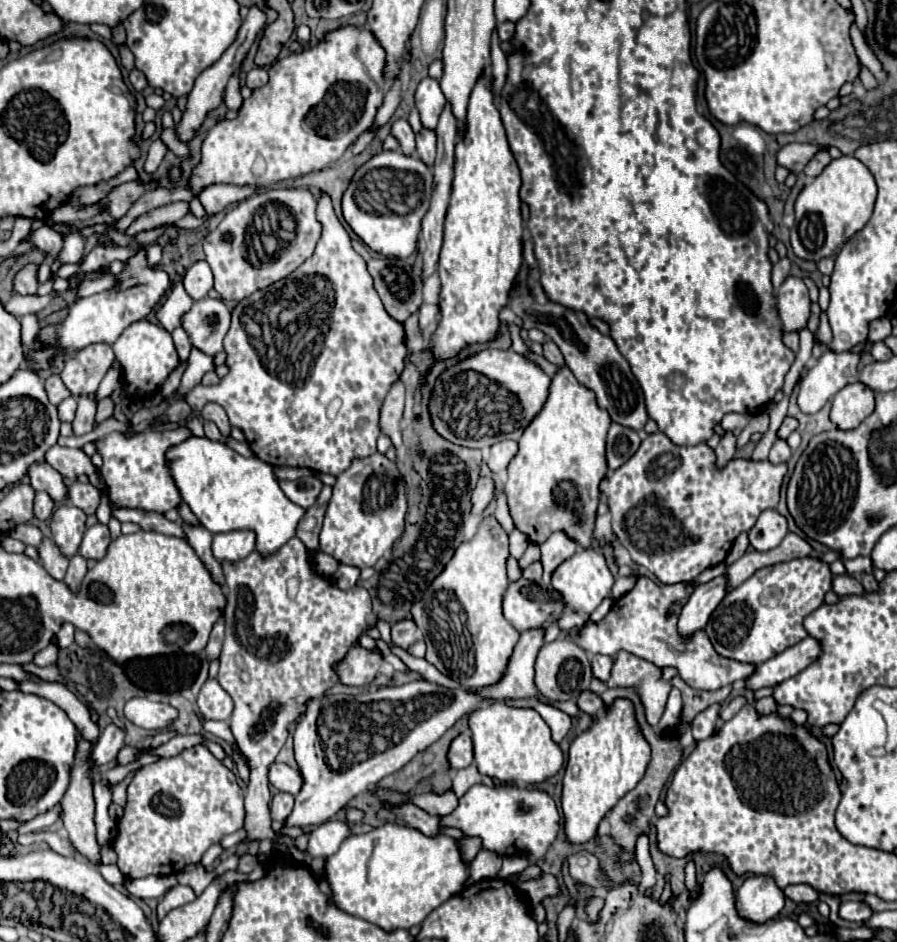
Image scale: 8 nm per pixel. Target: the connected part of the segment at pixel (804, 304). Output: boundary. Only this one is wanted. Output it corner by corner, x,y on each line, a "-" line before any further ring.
789,276
777,290
777,308
785,332
801,330
809,320
809,290
801,278

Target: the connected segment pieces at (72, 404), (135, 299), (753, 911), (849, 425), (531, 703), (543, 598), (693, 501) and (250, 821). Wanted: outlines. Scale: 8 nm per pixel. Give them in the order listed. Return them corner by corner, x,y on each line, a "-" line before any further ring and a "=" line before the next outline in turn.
75,396
65,398
65,400
57,406
57,410
59,410
59,420
61,420
61,422
73,422
75,410
77,410
77,398
75,398
=
145,250
139,252
135,258
131,258
127,266
129,268
119,274
121,284
115,290
107,290
107,292
83,298
71,306
65,320
53,326
39,328
35,336
35,342
39,342
39,346
31,350
29,356
25,358
29,370
41,372
41,370
51,368
55,362
55,356
59,356
61,352
77,352
91,344
99,344
99,342
113,344
129,324
143,320
153,310
153,306
163,298
163,294
171,286
169,276
157,268
147,266
=
749,876
735,894
735,906
743,920
763,924
775,918
785,904
783,890
775,886
773,878
=
853,382
853,384
843,386
833,396
831,420
841,430
853,430
873,410
875,410
875,392
861,382
=
521,698
521,700
503,700
507,706
513,706
513,708
533,708
535,712
539,712
541,714
541,718
547,722
547,726
551,728
551,734
555,734
555,742
561,742
563,738
565,738
565,734
569,732
569,728
571,728
571,718
563,712
563,710
559,710
559,708
555,708
555,706
551,706
551,704
545,704
545,702
541,702
541,700
537,700
537,698
=
519,578
517,582
509,582
503,596
503,616
519,632
529,630
531,626
549,626
551,620
555,620
561,610
563,610
563,598
559,598
559,594
555,594
553,588
547,590
547,586
525,578
=
649,434
639,450
615,472
609,472
603,480
601,492
609,498
609,510
613,516
613,532
617,540
629,550
635,564
653,572
663,584
679,584
697,578
705,568
721,564
733,540
741,532
749,532
763,510
777,508
787,464
773,466
769,460
731,460
727,470
715,470
715,452
703,442
699,446
673,446
673,442
661,434
=
291,538
287,546
273,554
271,558
263,558
259,552
251,552
247,558
239,562
221,562
227,586
227,606
225,606
225,642
221,650
221,668
217,674
219,684
231,694
235,702
235,712
229,722
231,732
249,758
251,764
251,780
245,794
245,838
249,840
271,839
292,846
292,839
287,835
277,835
271,828
269,816
269,778
267,766
275,760
279,750
283,748
289,736
289,722
297,722
299,716
307,710
307,702
311,698
319,698
329,692
337,682
339,676
335,666
347,656
349,648
361,636
363,628
367,626
367,618
371,614
371,596
363,586
353,586
349,590
339,590
337,584
329,582
325,576
319,576
313,564
305,558
309,556
307,548
299,538

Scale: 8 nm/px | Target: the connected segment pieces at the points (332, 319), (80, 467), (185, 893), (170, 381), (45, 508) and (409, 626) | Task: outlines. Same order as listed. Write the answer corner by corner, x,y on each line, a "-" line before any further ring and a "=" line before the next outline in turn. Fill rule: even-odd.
321,194
317,198
317,220
321,222
323,226
323,234
321,234
321,240
317,242
317,248
313,252
311,258
307,258
295,272
291,272
289,276
285,276
283,280
263,288
263,290
257,290
255,294
251,294
249,298
241,300
235,308
233,308
233,322
231,322
231,328
227,332
227,338
225,338
225,352
227,352
227,364
229,364
229,374
221,380
221,384
217,386
207,386
207,388
197,388
197,398
207,404
207,402
217,402
225,408
227,416
229,416
229,422
231,426
237,426
243,430
245,438
247,438
247,444
251,446
251,450
255,452
255,456
271,466
301,466
301,468
309,468
317,474
333,474
333,476
339,476
341,472
345,472
351,462
355,458
367,458
371,454
377,452
375,448
375,442
377,442
377,436
381,434
379,430
379,410
381,410
381,404
391,388
391,384
401,376
403,372
403,366
405,366
405,358
407,358
407,346
405,346
405,330
403,330
403,324
395,322
383,308
375,288
373,288
373,278
371,274
367,272
367,264
365,260
353,250
351,246
351,238
347,234
347,230
343,228
343,224
337,220
335,212
333,212
333,204
331,204
331,198
329,194
-
333,398
341,398
341,408
337,412
335,418
329,418
325,408
327,404
333,400
=
55,444
45,452
45,462
53,466
67,480
75,480
75,476
79,474
89,474
91,484
101,488
101,482
95,474
95,466
81,448
61,448
=
177,884
177,886
171,888
171,890
163,896
163,900
161,900
161,904
159,904
159,908
157,908
157,916
159,916
159,920
161,920
169,910
179,908
179,906
183,906
183,904
189,904
189,902
193,902
193,900
195,900
193,890
191,890
189,886
181,886
181,884
=
188,363
180,364
176,370
174,370
169,378
166,380
165,384
161,387
160,393
164,396
171,395
179,387
181,377
185,371
=
37,492
35,496
35,516
39,520
47,520
55,510
55,502
51,500
51,496
47,492
=
399,622
399,626
391,626
393,644
401,648
407,648
409,644
413,644
417,640
415,634
417,634
417,626
413,622

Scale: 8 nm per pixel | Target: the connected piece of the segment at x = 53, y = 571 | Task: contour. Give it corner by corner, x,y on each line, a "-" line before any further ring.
43,538
39,544
39,560
43,568
57,580
63,580
63,574
67,570
67,558
61,554
61,550
55,546
51,538

